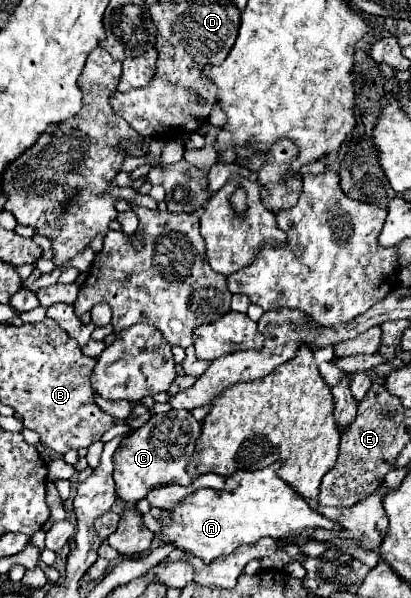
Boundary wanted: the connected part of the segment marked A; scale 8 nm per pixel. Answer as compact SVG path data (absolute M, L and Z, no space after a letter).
M269 466L263 470L255 470L255 472L237 472L231 478L227 478L227 482L221 490L201 488L195 494L191 494L189 498L185 498L179 506L173 508L173 520L165 524L165 528L161 532L161 540L171 542L177 548L183 548L185 552L211 564L215 558L231 554L235 548L239 548L243 544L249 544L249 546L257 544L261 538L273 538L275 542L285 542L285 538L299 534L297 544L307 544L309 538L303 538L301 530L317 530L317 528L339 530L339 522L329 520L327 516L313 510L309 506L307 498L301 498L301 494L297 494L293 490L293 486L289 486L287 482L277 478L277 466Z

